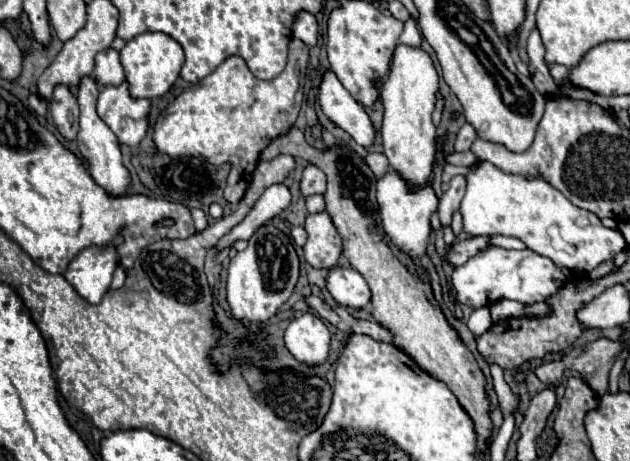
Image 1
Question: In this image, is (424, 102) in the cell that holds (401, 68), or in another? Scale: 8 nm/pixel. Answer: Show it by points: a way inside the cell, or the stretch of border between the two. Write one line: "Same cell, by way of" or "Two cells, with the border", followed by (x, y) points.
Same cell, by way of (422, 82)

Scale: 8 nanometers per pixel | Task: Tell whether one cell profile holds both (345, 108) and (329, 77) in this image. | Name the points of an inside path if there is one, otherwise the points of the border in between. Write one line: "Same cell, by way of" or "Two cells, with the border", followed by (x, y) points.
Same cell, by way of (345, 105)

